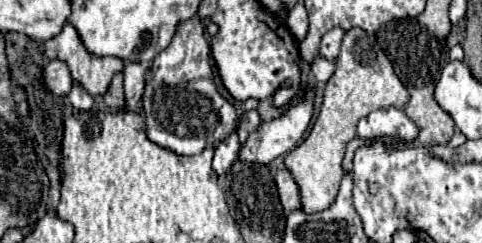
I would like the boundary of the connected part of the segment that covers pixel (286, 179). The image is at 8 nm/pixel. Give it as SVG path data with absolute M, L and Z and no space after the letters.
M281 169L281 171L275 171L273 177L275 177L279 201L281 201L283 209L285 209L285 213L299 209L301 207L301 203L299 203L299 189L297 189L291 173L287 169Z

